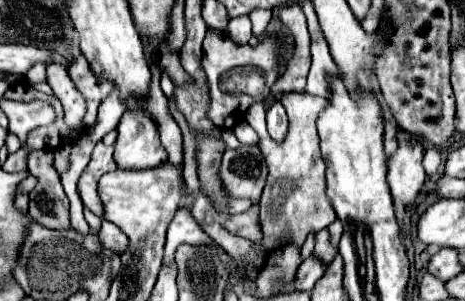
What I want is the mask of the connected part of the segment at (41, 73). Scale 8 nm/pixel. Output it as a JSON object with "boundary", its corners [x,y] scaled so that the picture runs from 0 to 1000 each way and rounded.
{"boundary":[[[77,209],[65,236],[60,236],[60,262],[56,262],[65,282],[77,282],[77,276],[90,276],[99,269],[99,216],[95,209]]]}

